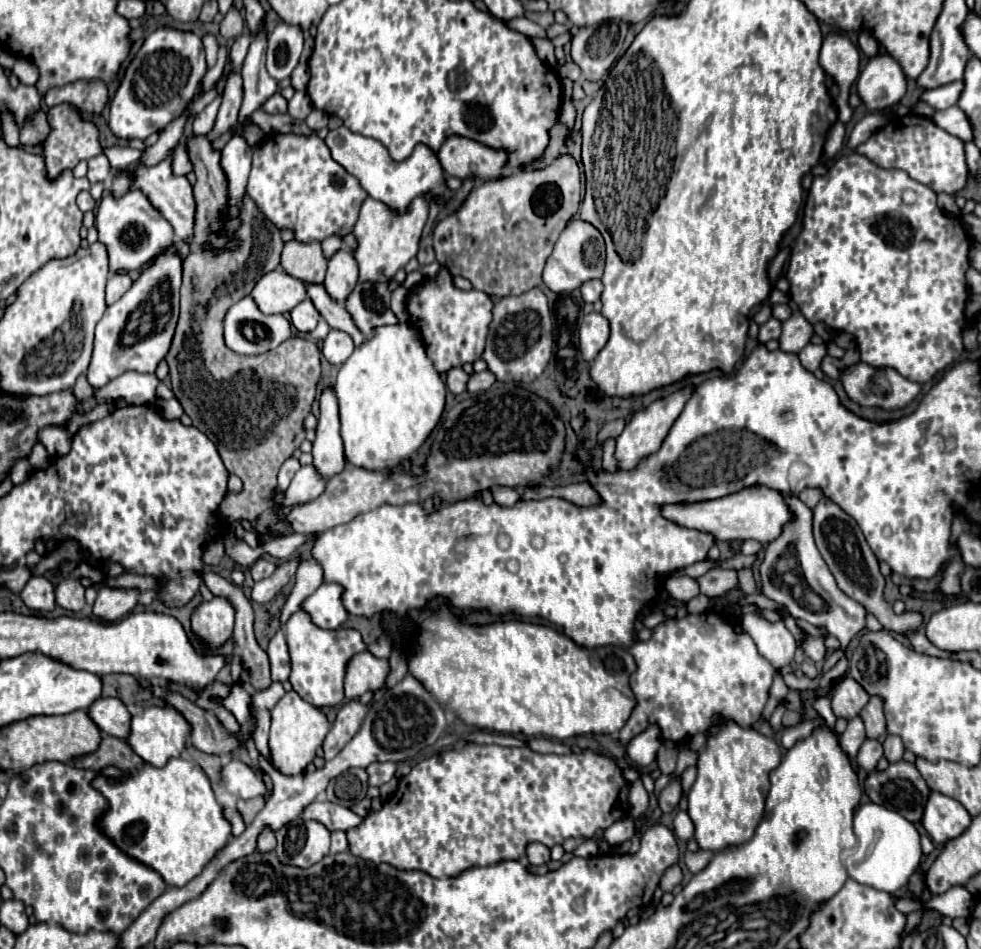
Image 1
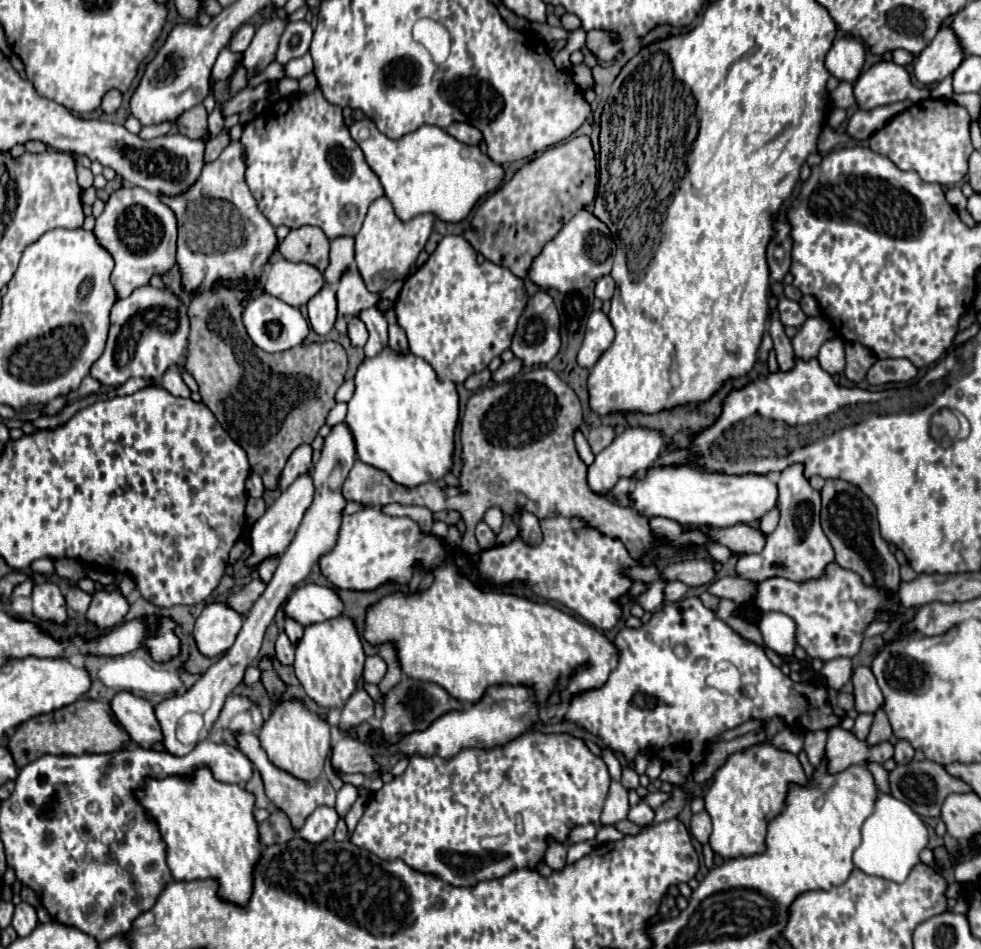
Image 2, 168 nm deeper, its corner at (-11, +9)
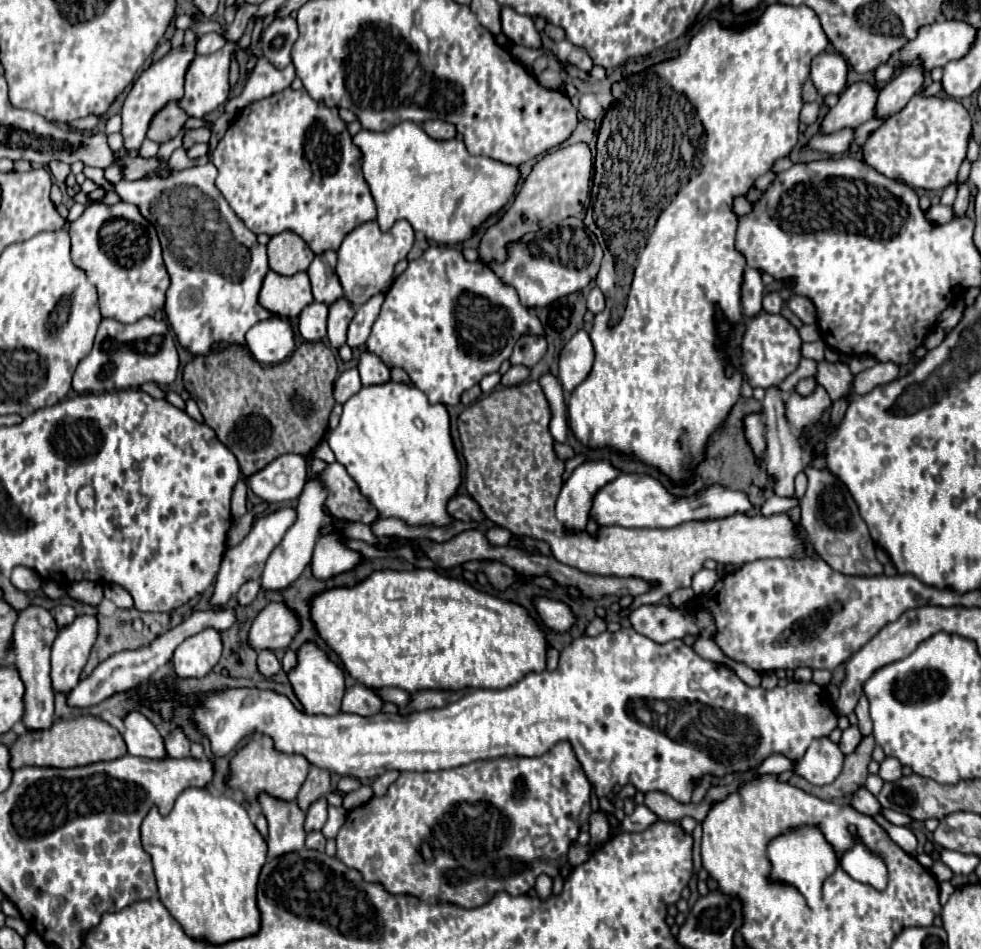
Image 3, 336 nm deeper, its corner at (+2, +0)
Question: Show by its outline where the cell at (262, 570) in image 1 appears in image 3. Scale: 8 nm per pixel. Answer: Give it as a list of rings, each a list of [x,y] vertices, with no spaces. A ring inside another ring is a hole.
[[[257,579],[247,581],[247,583],[239,589],[239,593],[237,593],[237,603],[239,603],[241,607],[247,607],[247,605],[257,597],[257,593],[259,593],[259,581],[257,581]]]

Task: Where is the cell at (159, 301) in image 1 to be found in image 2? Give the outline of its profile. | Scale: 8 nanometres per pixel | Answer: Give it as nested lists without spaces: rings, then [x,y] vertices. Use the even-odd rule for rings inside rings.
[[[144,286],[140,290],[134,290],[128,298],[122,298],[114,304],[112,314],[110,314],[110,334],[106,342],[106,350],[102,356],[92,364],[90,376],[98,380],[102,386],[122,386],[128,378],[132,376],[142,376],[142,378],[162,378],[162,374],[170,368],[176,366],[186,350],[188,344],[188,334],[190,334],[190,320],[188,320],[188,308],[166,288],[158,290],[154,286]]]

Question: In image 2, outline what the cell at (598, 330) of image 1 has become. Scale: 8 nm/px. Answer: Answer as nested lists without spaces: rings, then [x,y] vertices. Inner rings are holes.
[[[594,310],[588,318],[586,336],[582,342],[582,348],[578,352],[578,364],[586,370],[590,370],[604,350],[610,348],[614,340],[614,328],[608,320],[608,316],[602,310]]]

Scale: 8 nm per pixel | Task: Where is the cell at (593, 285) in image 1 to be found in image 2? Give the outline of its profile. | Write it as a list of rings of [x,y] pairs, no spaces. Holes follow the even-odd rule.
[[[612,276],[600,278],[600,280],[596,282],[596,296],[598,296],[600,300],[610,300],[612,294],[614,294],[614,280],[612,280]]]

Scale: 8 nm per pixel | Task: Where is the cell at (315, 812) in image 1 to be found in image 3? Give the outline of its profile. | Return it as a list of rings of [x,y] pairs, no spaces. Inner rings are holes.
[[[269,793],[259,795],[259,805],[269,823],[269,857],[279,857],[283,853],[295,851],[295,833],[303,833],[307,813],[297,805],[297,801],[283,801],[271,797]]]

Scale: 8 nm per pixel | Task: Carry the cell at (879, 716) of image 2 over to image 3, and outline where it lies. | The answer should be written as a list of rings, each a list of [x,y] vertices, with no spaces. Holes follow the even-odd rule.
[[[867,735],[861,739],[859,747],[845,757],[845,765],[841,775],[831,783],[821,787],[819,797],[833,801],[833,799],[847,799],[851,797],[851,793],[855,789],[859,789],[861,785],[865,785],[867,779],[867,763],[871,761],[871,753],[875,747],[875,739],[873,735]]]

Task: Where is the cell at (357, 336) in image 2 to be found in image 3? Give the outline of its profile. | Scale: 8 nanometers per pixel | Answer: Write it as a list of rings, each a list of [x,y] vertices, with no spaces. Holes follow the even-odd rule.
[[[379,293],[357,309],[357,313],[355,313],[355,317],[349,325],[349,333],[347,333],[347,345],[351,349],[357,349],[357,347],[365,345],[365,341],[371,333],[371,327],[373,327],[377,315],[379,315],[381,305],[383,305],[383,295]]]

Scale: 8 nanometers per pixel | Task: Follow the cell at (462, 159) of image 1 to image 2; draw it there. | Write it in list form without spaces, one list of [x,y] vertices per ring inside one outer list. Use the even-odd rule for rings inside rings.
[[[454,122],[446,128],[446,132],[464,144],[480,144],[480,140],[482,140],[480,130],[476,130],[474,126],[470,126],[466,122]]]

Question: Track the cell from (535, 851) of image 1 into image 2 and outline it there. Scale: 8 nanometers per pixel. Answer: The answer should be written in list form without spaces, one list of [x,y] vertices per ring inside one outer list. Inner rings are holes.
[[[548,842],[548,850],[546,850],[544,860],[552,870],[562,870],[566,866],[566,848],[564,848],[564,844]]]

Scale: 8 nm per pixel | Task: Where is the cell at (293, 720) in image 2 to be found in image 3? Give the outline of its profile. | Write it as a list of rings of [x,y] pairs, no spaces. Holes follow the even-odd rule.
[[[261,735],[259,741],[249,741],[247,745],[243,745],[237,755],[231,759],[231,779],[229,779],[229,787],[243,791],[245,799],[257,799],[257,795],[261,791],[271,793],[277,799],[285,799],[285,801],[293,801],[303,785],[303,781],[307,779],[307,771],[311,767],[311,763],[303,757],[303,755],[295,755],[295,753],[281,753],[275,749],[273,739],[269,735]]]

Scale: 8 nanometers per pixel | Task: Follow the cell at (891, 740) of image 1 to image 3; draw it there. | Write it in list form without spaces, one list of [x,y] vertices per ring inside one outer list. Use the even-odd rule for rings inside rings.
[[[885,757],[879,775],[883,781],[897,781],[901,777],[901,763],[895,757]]]

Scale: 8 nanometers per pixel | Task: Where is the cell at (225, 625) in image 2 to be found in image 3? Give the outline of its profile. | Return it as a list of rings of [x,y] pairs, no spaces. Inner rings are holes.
[[[203,629],[187,637],[173,653],[173,667],[179,677],[203,677],[219,661],[223,651],[217,629]]]

